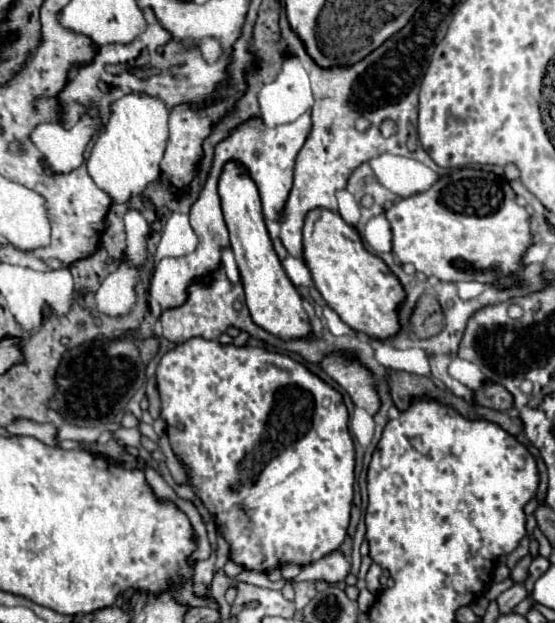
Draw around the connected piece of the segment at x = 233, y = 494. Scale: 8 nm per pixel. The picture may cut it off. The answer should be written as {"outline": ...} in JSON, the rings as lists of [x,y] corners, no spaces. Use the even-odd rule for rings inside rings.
{"outline":[[[193,337],[193,341],[185,341],[185,345],[177,345],[167,351],[157,365],[157,387],[161,395],[161,419],[167,423],[167,437],[173,447],[173,453],[179,457],[189,481],[187,485],[195,491],[201,503],[207,507],[211,521],[217,527],[217,533],[229,543],[229,559],[243,569],[269,573],[283,565],[311,565],[317,559],[329,555],[339,549],[343,539],[347,537],[347,527],[351,521],[351,505],[353,505],[353,485],[355,485],[355,447],[347,429],[349,413],[343,403],[339,391],[335,391],[329,383],[313,375],[305,365],[293,361],[287,355],[273,353],[261,347],[249,345],[223,345],[219,341],[205,341],[203,337]]]}

